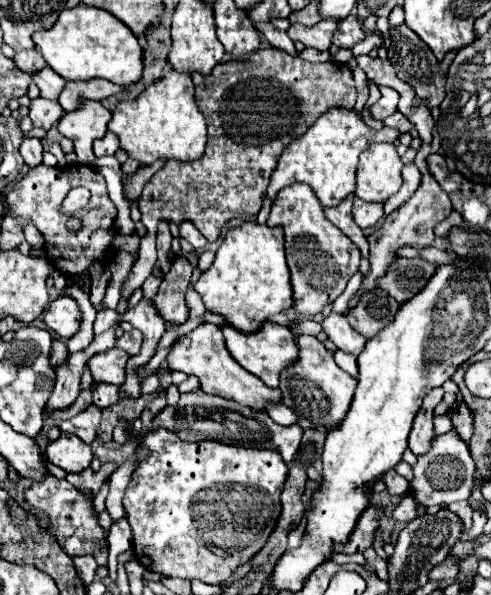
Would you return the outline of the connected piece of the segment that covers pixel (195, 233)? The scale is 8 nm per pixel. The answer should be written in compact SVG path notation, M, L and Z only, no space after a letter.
M186 221L186 223L180 225L180 237L184 237L186 241L190 241L196 249L204 249L206 243L208 243L208 241L200 235L200 231L198 231L190 221Z

